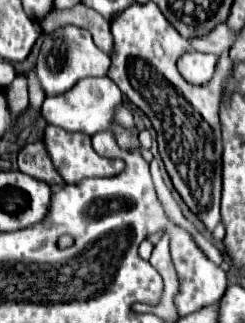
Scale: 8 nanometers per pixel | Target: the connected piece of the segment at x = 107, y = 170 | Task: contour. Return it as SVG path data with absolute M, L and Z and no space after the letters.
M48 124L42 136L42 142L46 144L46 152L54 164L54 168L58 170L58 174L62 174L66 184L72 182L80 182L82 178L96 178L96 176L116 176L124 170L124 162L122 160L110 160L110 158L102 158L94 152L92 144L90 144L90 136L86 134L72 134L66 132L58 126Z

